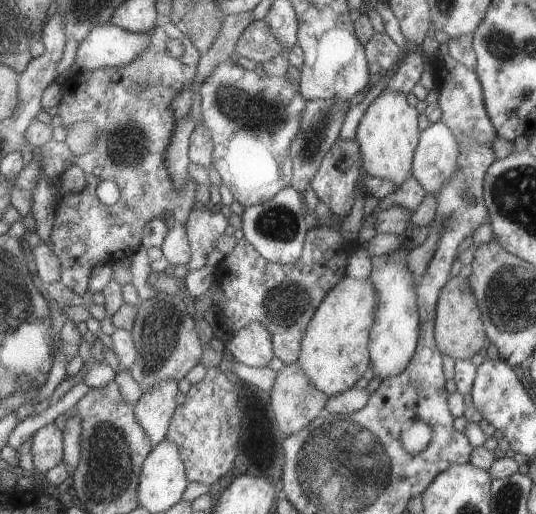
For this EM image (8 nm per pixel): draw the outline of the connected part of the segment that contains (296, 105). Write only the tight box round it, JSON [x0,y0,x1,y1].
[201,60,307,208]

